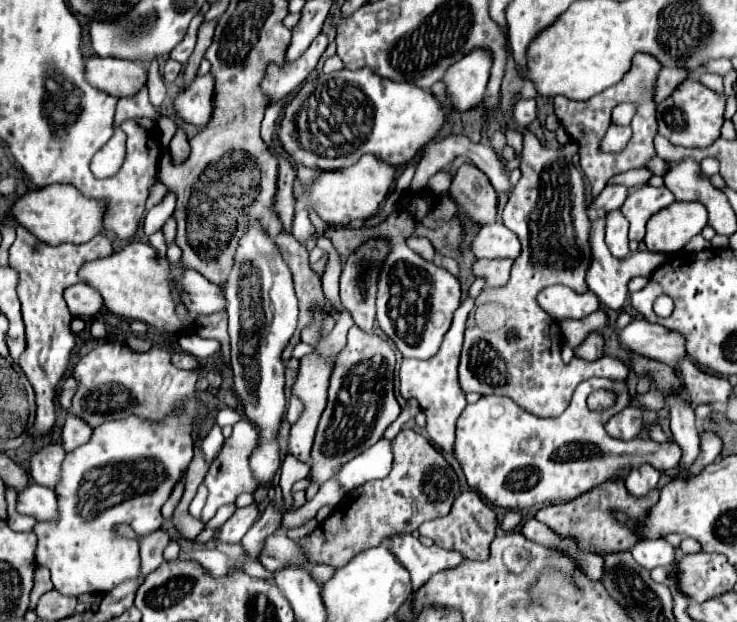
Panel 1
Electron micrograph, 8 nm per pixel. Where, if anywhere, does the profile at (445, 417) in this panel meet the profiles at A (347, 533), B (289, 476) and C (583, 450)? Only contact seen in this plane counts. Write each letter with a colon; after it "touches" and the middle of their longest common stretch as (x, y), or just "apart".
A: touches (431, 441)
B: apart
C: touches (455, 428)

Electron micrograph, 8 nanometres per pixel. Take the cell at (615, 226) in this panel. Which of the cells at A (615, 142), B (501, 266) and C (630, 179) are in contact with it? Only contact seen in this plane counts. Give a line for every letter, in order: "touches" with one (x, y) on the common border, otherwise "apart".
A: apart
B: apart
C: apart

